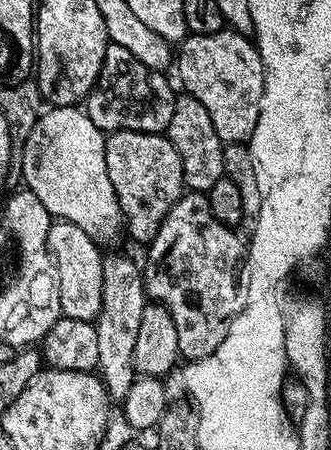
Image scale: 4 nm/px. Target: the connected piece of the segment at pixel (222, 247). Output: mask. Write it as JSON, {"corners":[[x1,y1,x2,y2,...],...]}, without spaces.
{"corners":[[187,191,169,209,157,237,146,248,147,264,142,264,143,289,148,300,158,303,172,315,177,329,179,353,184,360,194,361,209,357,225,341,229,325,239,314,241,299,241,260,245,243,234,235,230,226,223,224,210,212,209,201,202,191]]}

